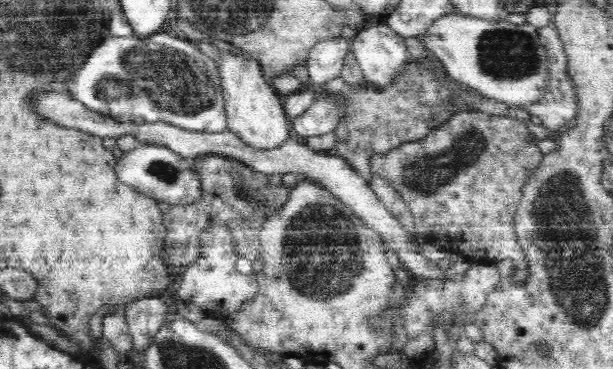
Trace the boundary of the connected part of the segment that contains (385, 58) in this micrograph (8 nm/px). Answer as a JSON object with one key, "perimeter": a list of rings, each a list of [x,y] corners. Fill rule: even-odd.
{"perimeter":[[[385,16],[372,18],[364,28],[360,29],[351,41],[350,52],[359,61],[362,71],[362,80],[375,80],[375,83],[386,84],[398,71],[400,65],[409,59],[409,52],[403,43],[403,36],[394,33],[393,29],[386,23]]]}

